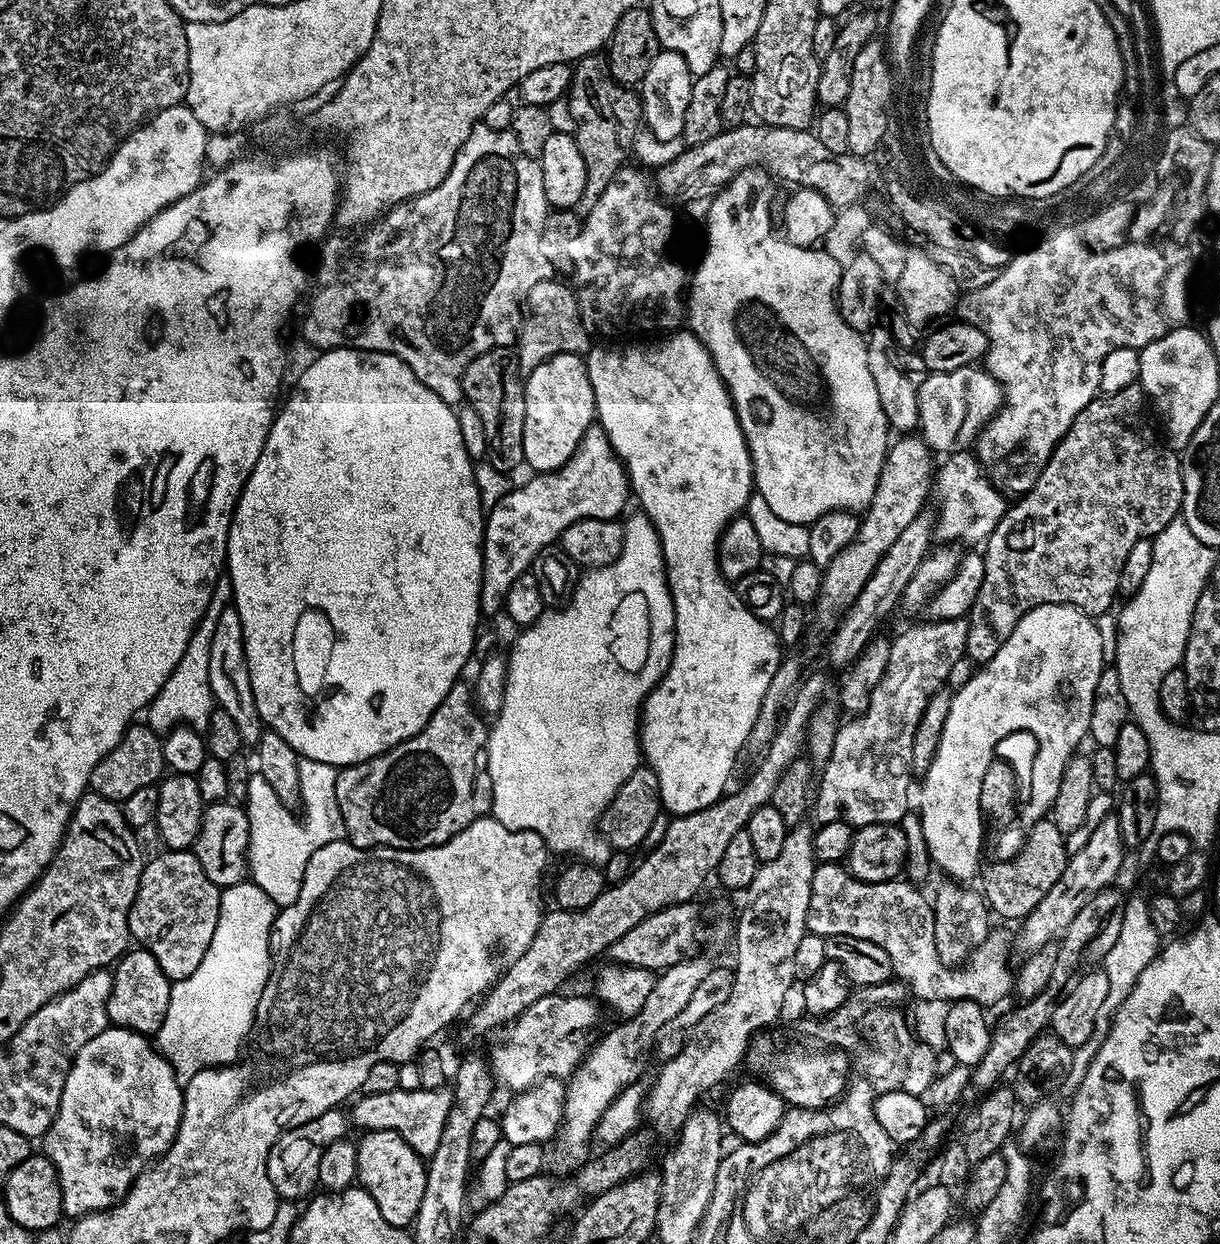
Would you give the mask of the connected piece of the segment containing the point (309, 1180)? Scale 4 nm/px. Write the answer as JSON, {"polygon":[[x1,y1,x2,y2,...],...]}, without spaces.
{"polygon":[[333,1110,322,1114,302,1126,284,1132,274,1142,274,1146,268,1151,268,1173,270,1182,274,1182,276,1195,281,1201,303,1201,313,1191,311,1188,317,1187,319,1160,322,1158,324,1149,336,1140,345,1139,349,1135,347,1132,348,1128,350,1129,350,1120,345,1113,344,1116,342,1113,343,1111]]}

